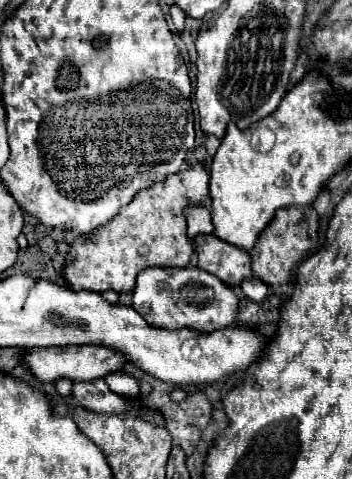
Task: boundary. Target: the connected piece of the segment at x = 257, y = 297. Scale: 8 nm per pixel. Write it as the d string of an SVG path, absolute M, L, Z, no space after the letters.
M250 279L250 281L244 281L244 283L242 283L242 291L244 291L244 295L246 295L248 299L252 299L254 303L262 303L264 297L266 297L268 287L266 287L262 281L258 281L258 279Z

